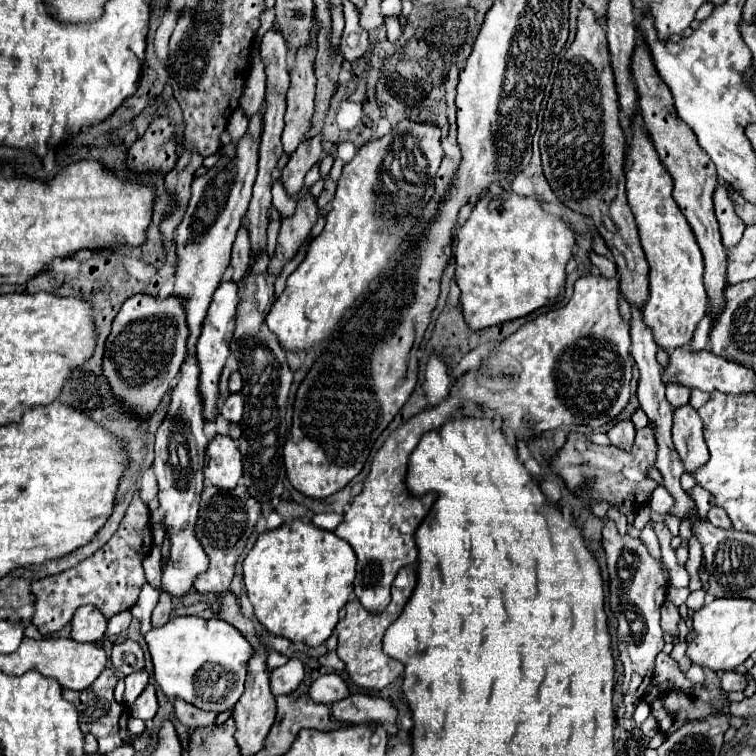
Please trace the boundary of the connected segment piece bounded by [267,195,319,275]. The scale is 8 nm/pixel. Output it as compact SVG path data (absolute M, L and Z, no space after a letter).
M305 195L303 199L297 201L295 213L291 217L281 219L275 255L269 259L269 267L267 267L269 275L279 275L283 265L289 259L293 259L297 249L309 237L309 231L315 225L317 217L319 217L319 213L317 213L317 205L315 205L313 195Z

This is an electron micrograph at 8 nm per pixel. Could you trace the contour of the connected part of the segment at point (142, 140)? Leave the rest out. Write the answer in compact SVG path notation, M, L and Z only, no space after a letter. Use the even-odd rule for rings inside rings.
M169 117L155 119L147 131L129 147L127 167L131 171L143 173L167 173L175 167L179 159L175 125Z

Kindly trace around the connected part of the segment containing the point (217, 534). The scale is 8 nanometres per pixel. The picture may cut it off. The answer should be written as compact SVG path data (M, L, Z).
M243 485L235 489L219 489L205 487L201 493L201 511L197 523L197 537L203 543L211 565L195 581L195 589L201 593L225 593L235 573L235 563L247 545L247 535L253 531L257 519L261 515L261 503L255 501Z

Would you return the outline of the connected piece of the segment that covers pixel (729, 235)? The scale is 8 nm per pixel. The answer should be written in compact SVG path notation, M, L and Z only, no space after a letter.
M719 185L715 189L713 201L715 201L715 215L717 215L717 221L721 227L723 245L725 245L725 249L733 249L745 231L745 223L735 215L733 203L727 195L727 185Z

